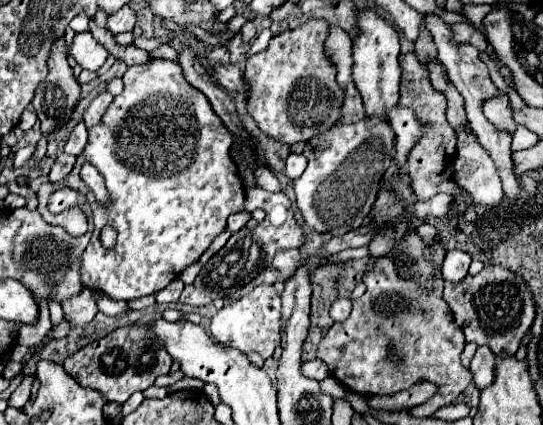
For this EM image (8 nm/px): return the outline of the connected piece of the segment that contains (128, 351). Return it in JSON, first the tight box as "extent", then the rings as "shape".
{"extent":[63,324,171,404],"shape":[[[133,324],[117,328],[115,332],[83,346],[75,354],[67,356],[63,368],[69,376],[73,376],[81,386],[89,386],[105,398],[105,402],[125,404],[129,396],[137,390],[147,390],[153,386],[155,378],[161,374],[169,374],[171,356],[163,348],[159,340],[141,340],[133,342]]]}

